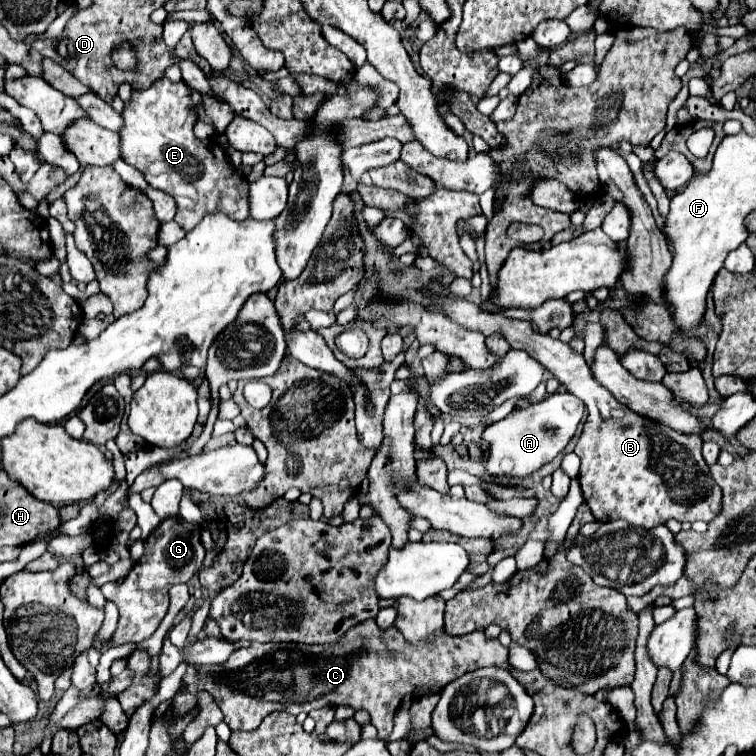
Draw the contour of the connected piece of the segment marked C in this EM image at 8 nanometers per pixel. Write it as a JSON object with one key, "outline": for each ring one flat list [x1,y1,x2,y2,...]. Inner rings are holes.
{"outline":[[368,619,368,621,364,621,364,623,360,623,360,625,356,625,354,629,350,629,338,643,334,643,334,645,294,645,294,643,252,643,250,647,244,647,244,649,238,649,238,651,234,651,232,655,230,655,230,659,228,661,224,661,224,663,218,663,218,665,192,665,192,667,188,667,188,671,186,671,186,675,184,675,184,679,182,679,182,683,186,685,186,689,192,693,192,695,198,695,198,693,202,693,202,691,208,691,214,699,216,699,216,705,222,709,222,713,224,713,224,723,232,729,232,731,236,731,236,729,242,729,242,731,250,731,250,729,256,729,260,723,262,723,262,719,266,717,266,715,270,715,272,711,286,711,286,713,290,713,290,715,298,715,298,713,310,713,312,709,320,709,320,707,324,707,324,705,350,705,352,709,364,709,364,711,368,711,370,713,370,723,378,729,378,739,388,739,390,737,390,733,392,733,392,729,388,729,388,723,386,721,392,721,394,717,396,717,396,711,398,711,398,707,400,707,400,701,402,701,402,697,408,693,408,695,416,695,416,697,420,697,420,695,430,695,430,693,440,693,448,683,452,683,454,679,458,679,458,677,462,677,464,673,468,673,468,671,474,671,474,669,478,669,478,667,488,667,488,665,496,665,496,667,504,667,504,669,510,669,508,667,508,649,506,647,502,647,496,639,494,641,486,641,486,637,484,637,484,631,474,631,474,633,470,633,470,635,464,635,464,637,450,637,450,635,446,635,444,631,442,633,436,633,434,637,430,637,430,641,426,641,426,645,418,645,418,647,414,647,414,645,408,645,406,641,404,641,404,637,402,637,402,633,398,633,398,629,396,627,390,627,390,629,386,629,386,631,382,631,382,629,378,629,378,625,376,625,376,621,374,619]]}

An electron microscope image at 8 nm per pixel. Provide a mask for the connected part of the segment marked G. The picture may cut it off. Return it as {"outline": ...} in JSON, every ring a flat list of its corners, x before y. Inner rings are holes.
{"outline":[[182,517,164,519,144,541,144,547,144,557,134,563,122,585,104,583,100,587,104,597,112,599,120,611,118,629,112,635,114,647,128,641,140,643,148,639,158,629,168,611,168,587,190,581,200,571,206,555,200,545,200,527,196,523,184,521]]}

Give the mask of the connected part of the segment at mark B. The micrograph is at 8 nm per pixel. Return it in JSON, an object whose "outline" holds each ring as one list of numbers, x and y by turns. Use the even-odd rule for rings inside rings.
{"outline":[[422,289,422,295,440,313,466,329,478,331,484,337,502,333,514,349,518,347,536,361,542,361,542,365,546,365,546,369,586,405,588,417,574,453,582,461,578,481,596,521,608,523,624,519,632,525,654,529,666,525,670,519,680,523,694,523,698,519,712,521,720,511,722,489,714,485,714,479,710,477,710,469,700,453,702,439,698,435,674,433,674,429,626,409,590,377,590,369,580,353,572,351,560,339,536,333,528,321,508,319,500,313,480,309,462,297,440,295,432,289]]}

